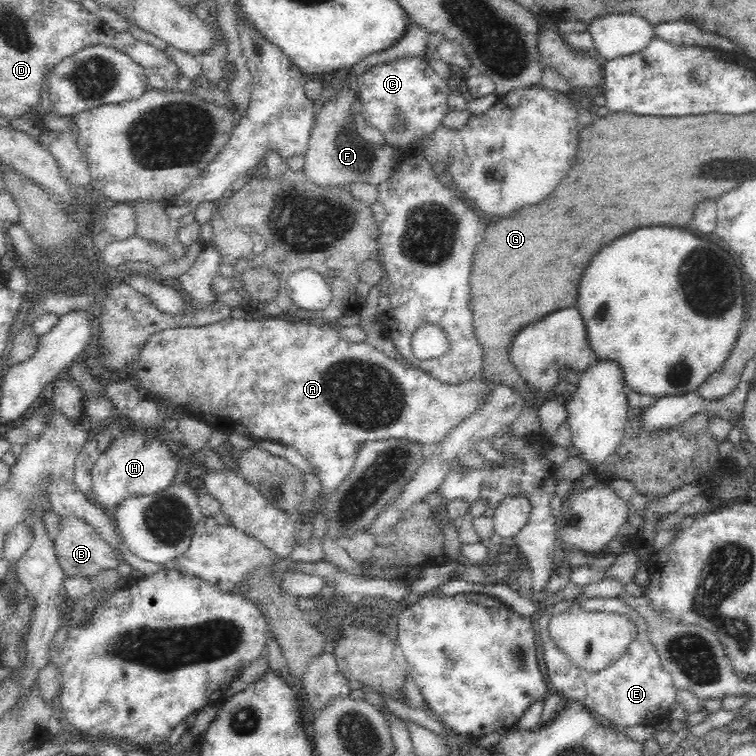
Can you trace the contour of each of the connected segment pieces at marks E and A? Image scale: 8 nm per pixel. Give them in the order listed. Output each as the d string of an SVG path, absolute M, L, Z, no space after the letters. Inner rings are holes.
M582 596L570 600L560 600L552 606L539 610L535 615L538 621L540 640L544 651L544 660L548 671L548 676L555 692L560 692L566 696L567 700L579 700L587 706L594 714L610 720L613 726L638 726L654 725L667 717L670 704L676 700L677 686L673 683L673 678L661 665L658 653L654 651L650 639L648 639L647 622L640 613L632 610L623 597L610 596ZM574 605L590 610L592 612L616 612L627 616L638 627L636 638L628 645L626 652L608 666L598 672L590 673L576 665L570 663L566 656L562 655L560 648L552 642L549 635L549 622L552 616L567 611Z
M268 314L261 320L257 320L253 316L247 318L227 317L220 322L206 324L206 326L190 326L190 328L182 326L156 332L144 344L136 364L140 366L138 368L140 384L150 392L160 394L166 404L176 404L176 407L181 408L186 414L207 422L214 429L227 433L236 432L236 434L242 434L242 436L248 436L252 439L272 440L296 448L312 466L316 466L318 478L322 483L321 494L332 492L336 488L336 484L340 484L348 476L359 448L368 441L391 438L396 440L408 439L419 445L436 446L444 440L449 430L452 430L460 420L466 419L477 410L479 399L483 398L482 394L488 390L490 384L490 382L480 379L480 376L473 377L459 385L448 384L432 378L426 371L418 367L407 366L400 361L389 358L366 342L347 342L333 328L327 328L327 326L319 328L314 324L304 324L304 322L288 322L288 320L282 320L278 316Z

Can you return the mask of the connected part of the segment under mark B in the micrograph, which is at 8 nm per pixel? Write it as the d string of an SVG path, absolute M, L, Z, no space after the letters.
M75 514L60 516L53 541L58 562L61 564L65 576L85 575L93 577L102 570L116 569L121 561L121 557L114 548L94 531L94 527L88 524L84 518Z

